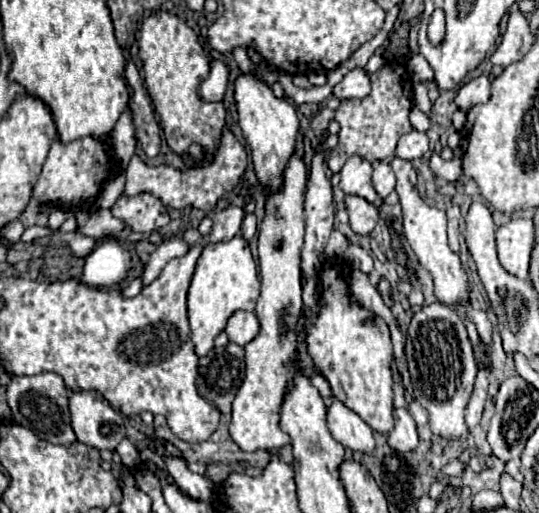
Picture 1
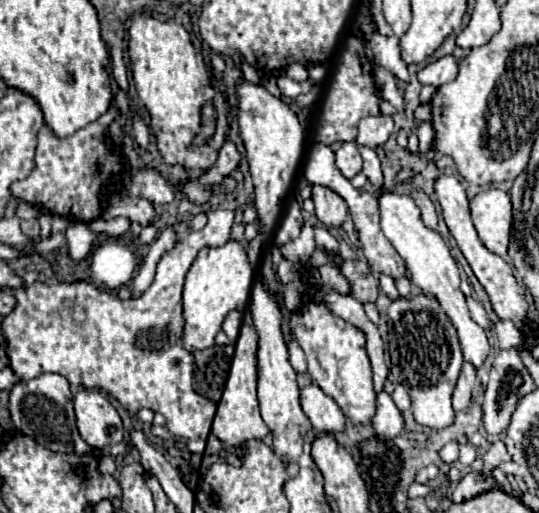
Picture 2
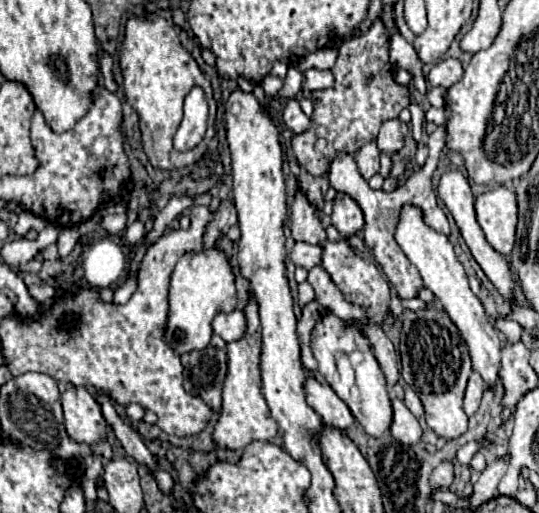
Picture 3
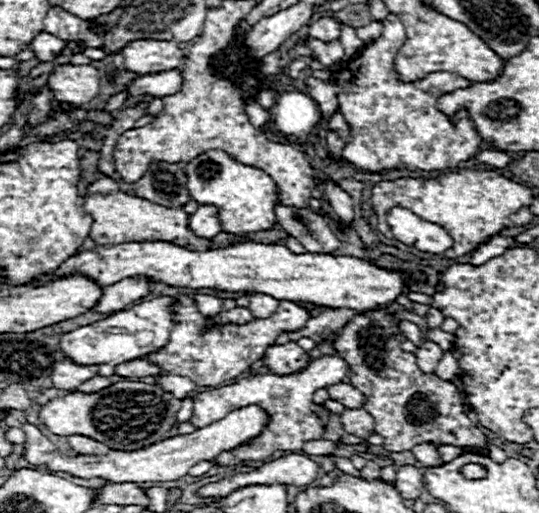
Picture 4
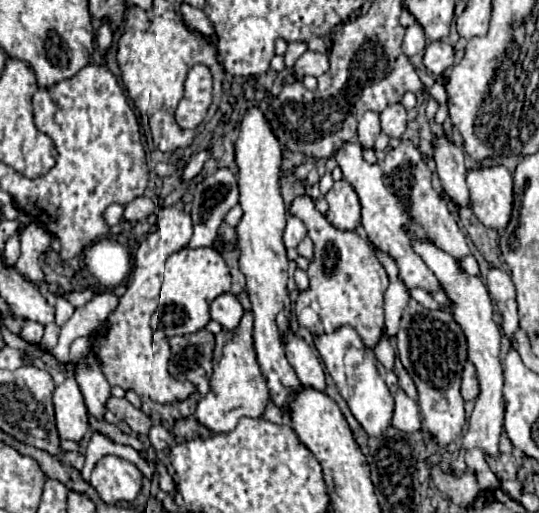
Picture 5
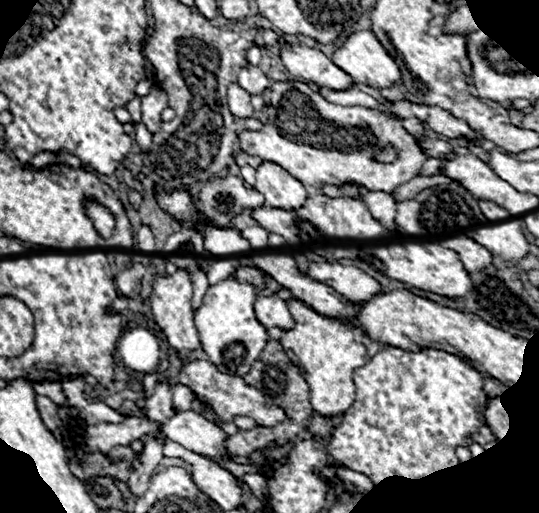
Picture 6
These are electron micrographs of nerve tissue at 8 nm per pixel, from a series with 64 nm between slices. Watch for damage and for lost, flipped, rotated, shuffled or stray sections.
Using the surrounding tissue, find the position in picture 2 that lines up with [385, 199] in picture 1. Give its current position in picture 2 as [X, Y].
[352, 185]

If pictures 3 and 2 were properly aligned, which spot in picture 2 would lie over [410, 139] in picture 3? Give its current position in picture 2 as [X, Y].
[395, 136]

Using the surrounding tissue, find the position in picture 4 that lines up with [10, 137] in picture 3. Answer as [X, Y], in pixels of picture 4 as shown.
[440, 49]

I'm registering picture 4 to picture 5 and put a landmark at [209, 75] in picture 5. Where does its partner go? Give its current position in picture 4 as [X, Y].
[436, 249]

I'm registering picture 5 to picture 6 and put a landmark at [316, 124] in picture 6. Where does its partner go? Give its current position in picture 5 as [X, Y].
[409, 195]

